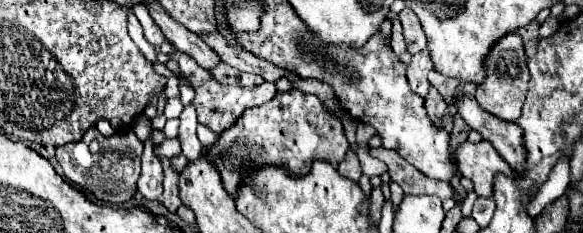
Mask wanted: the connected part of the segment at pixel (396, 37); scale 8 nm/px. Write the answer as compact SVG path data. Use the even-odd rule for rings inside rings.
M392 16L392 50L396 56L404 54L406 52L406 44L404 44L404 36L402 36L402 26L400 26L400 20L398 16Z

